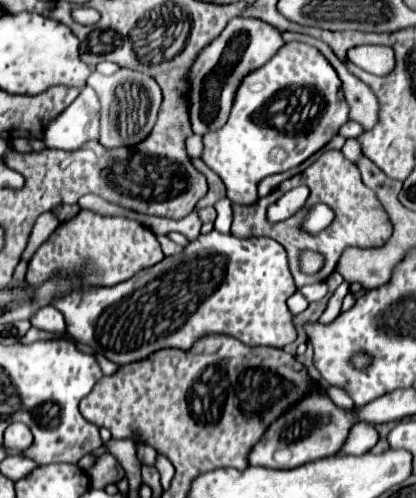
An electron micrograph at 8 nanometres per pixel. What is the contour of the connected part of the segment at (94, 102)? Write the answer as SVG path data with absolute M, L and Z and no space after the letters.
M85 86L79 96L57 118L53 118L43 134L41 142L47 148L77 150L87 140L99 136L99 100L97 94Z

